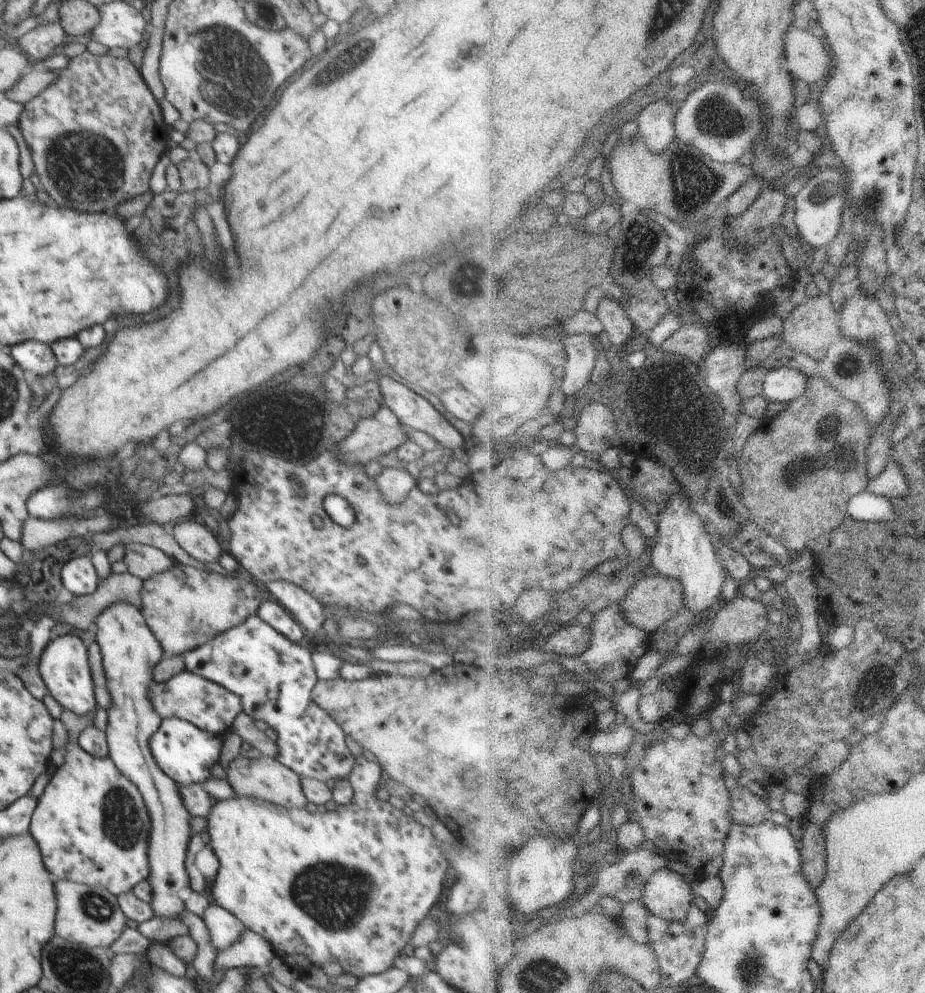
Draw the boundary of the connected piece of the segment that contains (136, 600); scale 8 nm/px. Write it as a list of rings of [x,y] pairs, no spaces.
[[[113,573],[106,577],[105,580],[100,579],[98,588],[91,594],[86,596],[76,595],[74,602],[58,602],[53,598],[46,604],[36,604],[28,614],[33,622],[34,618],[40,616],[50,616],[56,622],[62,624],[70,624],[78,630],[88,630],[92,628],[98,615],[112,604],[112,602],[130,602],[132,606],[140,607],[140,590],[142,590],[143,580],[134,576],[132,573]]]

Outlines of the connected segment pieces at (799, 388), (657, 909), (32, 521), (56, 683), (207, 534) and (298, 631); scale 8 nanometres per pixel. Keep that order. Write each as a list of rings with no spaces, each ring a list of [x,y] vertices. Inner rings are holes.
[[[795,366],[778,368],[769,373],[763,394],[771,402],[777,400],[789,404],[806,394],[810,379]]]
[[[664,868],[652,876],[644,898],[656,916],[677,923],[688,918],[696,897],[692,882],[686,882],[682,874]]]
[[[98,512],[89,518],[39,519],[28,517],[22,526],[21,544],[26,554],[58,544],[70,536],[89,537],[112,526],[111,514]]]
[[[66,634],[48,642],[48,646],[44,648],[37,664],[48,692],[56,702],[62,705],[63,709],[70,710],[80,716],[86,716],[90,712],[95,714],[98,706],[93,691],[94,686],[92,686],[88,651],[80,637],[74,634]]]
[[[199,518],[176,524],[172,536],[192,558],[204,564],[218,561],[225,548],[225,542],[215,537]]]
[[[269,596],[260,604],[257,615],[293,643],[299,643],[307,633],[276,599]]]

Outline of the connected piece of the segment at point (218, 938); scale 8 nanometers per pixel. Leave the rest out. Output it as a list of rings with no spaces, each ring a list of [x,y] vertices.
[[[217,903],[208,905],[201,917],[208,928],[210,942],[217,952],[230,948],[236,940],[240,940],[246,929],[234,914]]]

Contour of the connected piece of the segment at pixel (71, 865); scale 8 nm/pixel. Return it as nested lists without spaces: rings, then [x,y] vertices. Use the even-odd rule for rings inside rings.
[[[73,738],[66,742],[63,753],[64,764],[56,768],[43,794],[37,799],[29,825],[29,833],[40,848],[44,866],[55,880],[101,886],[114,896],[133,892],[136,884],[147,880],[150,866],[148,862],[150,814],[148,808],[144,806],[140,790],[114,766],[109,756],[96,758],[88,754]]]

